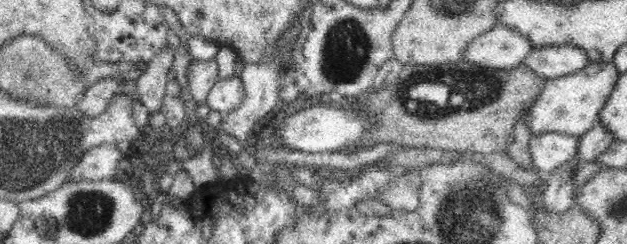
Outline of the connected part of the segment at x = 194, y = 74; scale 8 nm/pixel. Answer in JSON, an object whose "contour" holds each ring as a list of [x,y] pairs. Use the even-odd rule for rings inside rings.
{"contour":[[[216,59],[194,60],[188,67],[187,79],[193,100],[197,105],[206,104],[210,89],[220,79]]]}

